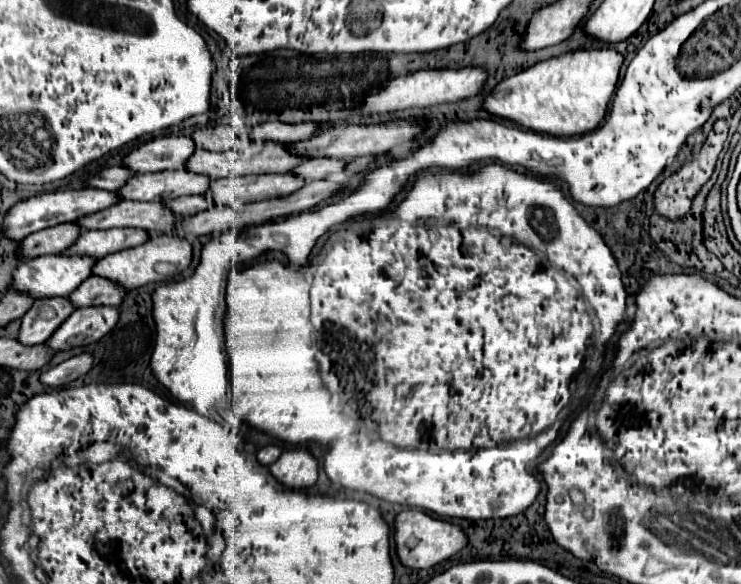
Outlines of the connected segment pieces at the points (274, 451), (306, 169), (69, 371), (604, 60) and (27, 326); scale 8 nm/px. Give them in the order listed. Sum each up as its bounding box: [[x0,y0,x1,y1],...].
[[258,447,282,467],[290,159,344,183],[40,353,94,387],[484,49,622,137],[16,297,74,347]]

